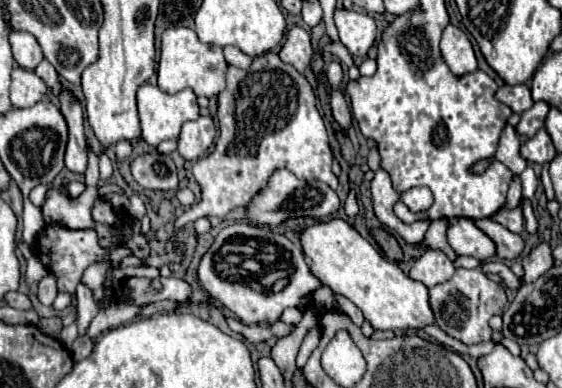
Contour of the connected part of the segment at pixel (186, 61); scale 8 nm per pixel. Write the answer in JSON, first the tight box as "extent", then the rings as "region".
{"extent":[157,28,227,96],"region":[[[167,28],[161,38],[161,56],[157,68],[157,86],[163,92],[175,94],[183,88],[191,88],[197,96],[217,96],[225,86],[227,62],[223,50],[215,44],[203,44],[191,28]]]}

